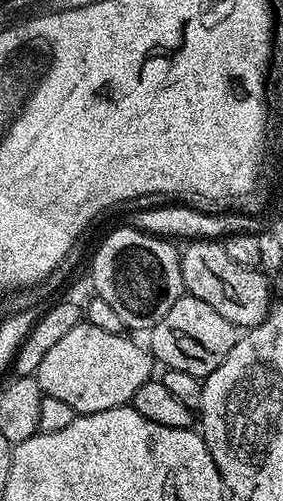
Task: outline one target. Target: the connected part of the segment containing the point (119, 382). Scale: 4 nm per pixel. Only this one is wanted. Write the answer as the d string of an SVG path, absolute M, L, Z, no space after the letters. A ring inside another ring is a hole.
M81 323L45 351L37 376L46 396L69 403L76 414L82 415L109 411L118 405L134 402L137 387L152 380L151 365L150 352L130 341L127 335L101 331L101 327Z

